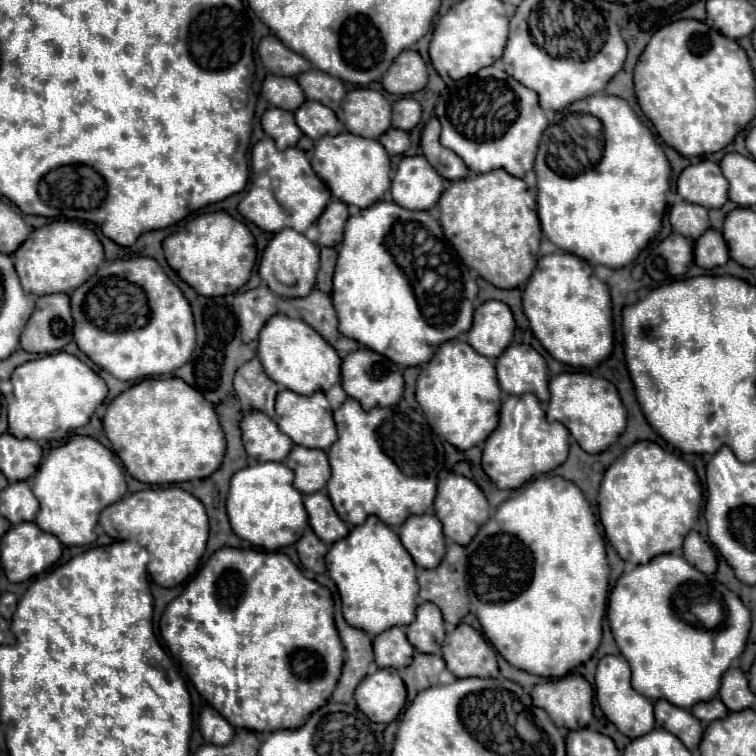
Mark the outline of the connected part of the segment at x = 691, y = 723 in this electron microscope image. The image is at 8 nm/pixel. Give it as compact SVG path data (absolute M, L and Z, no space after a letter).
M660 699L654 705L654 715L656 715L658 727L670 731L672 735L678 735L678 739L682 739L682 743L690 751L698 749L698 743L704 733L704 725L698 719L694 719L690 711L674 707L672 703L666 703L664 699Z

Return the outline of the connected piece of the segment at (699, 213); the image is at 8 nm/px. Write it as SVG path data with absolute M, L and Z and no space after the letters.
M676 203L670 209L670 223L674 233L680 233L692 241L696 241L708 227L708 211L702 205L694 203Z

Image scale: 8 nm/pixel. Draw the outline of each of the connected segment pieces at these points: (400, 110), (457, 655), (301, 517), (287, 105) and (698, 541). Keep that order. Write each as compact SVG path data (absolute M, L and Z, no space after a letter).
M400 99L394 103L394 117L392 117L392 127L412 131L422 117L422 107L414 99Z
M460 623L442 643L442 653L448 669L456 677L498 677L494 649L470 625Z
M256 463L234 473L230 479L230 491L226 509L234 533L252 545L276 551L286 545L294 545L308 527L308 513L302 503L302 493L292 485L294 471L284 463Z
M268 75L264 79L262 97L270 105L278 109L286 109L286 111L296 111L306 101L294 77L278 77L278 75Z
M690 531L686 535L684 559L692 567L698 567L698 571L702 571L706 575L712 575L716 571L716 567L718 567L718 559L716 559L714 549L710 547L708 541L702 539L702 535L698 531Z

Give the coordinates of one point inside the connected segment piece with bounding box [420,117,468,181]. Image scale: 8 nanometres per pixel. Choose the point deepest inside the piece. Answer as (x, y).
(447, 163)

